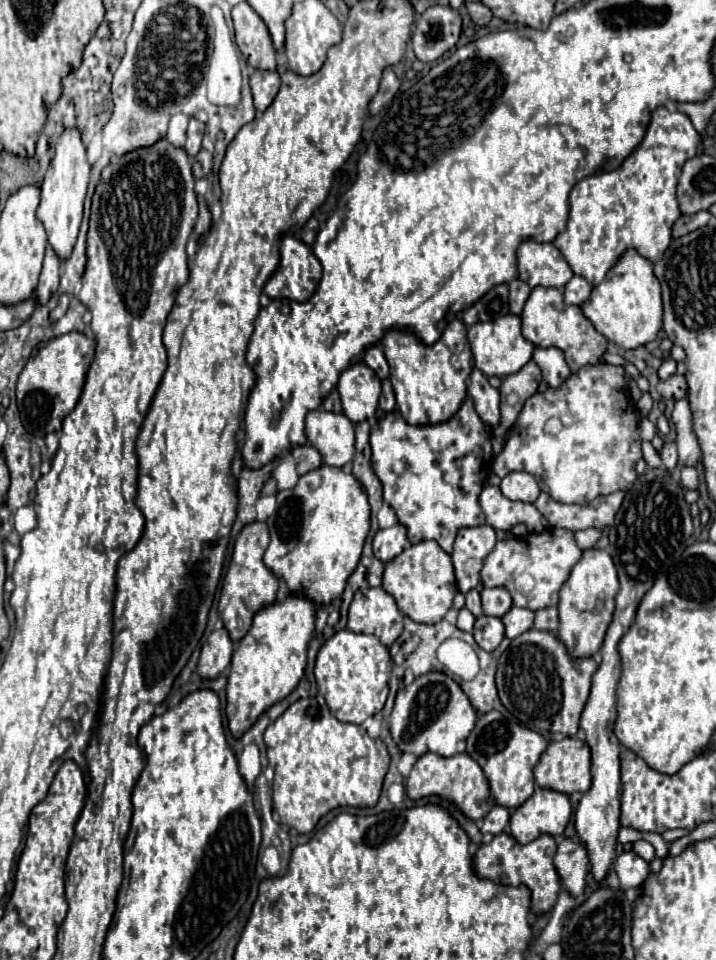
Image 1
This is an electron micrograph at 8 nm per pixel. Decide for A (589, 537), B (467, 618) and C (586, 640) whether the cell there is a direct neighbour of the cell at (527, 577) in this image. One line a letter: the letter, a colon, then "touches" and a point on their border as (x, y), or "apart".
A: touches (576, 543)
B: apart
C: touches (567, 577)

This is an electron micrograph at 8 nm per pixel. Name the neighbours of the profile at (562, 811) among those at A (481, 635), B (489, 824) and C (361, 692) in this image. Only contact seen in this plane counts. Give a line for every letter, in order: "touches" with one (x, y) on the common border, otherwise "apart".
A: apart
B: touches (508, 821)
C: apart

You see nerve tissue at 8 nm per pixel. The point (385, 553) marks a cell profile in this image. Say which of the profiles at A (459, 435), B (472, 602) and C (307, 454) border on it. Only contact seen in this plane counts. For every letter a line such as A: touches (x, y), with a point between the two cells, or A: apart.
A: touches (406, 531)
B: apart
C: apart

